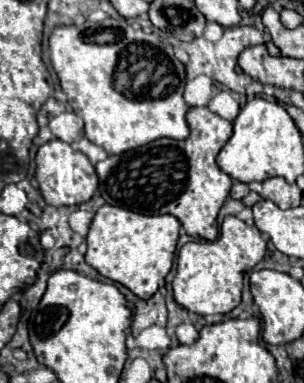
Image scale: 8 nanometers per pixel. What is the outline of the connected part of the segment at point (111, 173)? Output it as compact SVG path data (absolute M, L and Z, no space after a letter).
M190 108L186 120L190 126L186 140L160 138L98 162L98 190L110 206L124 206L146 216L172 214L180 220L188 236L212 242L218 236L218 210L226 202L232 186L232 178L216 164L218 152L232 136L232 122L216 116L210 108Z

